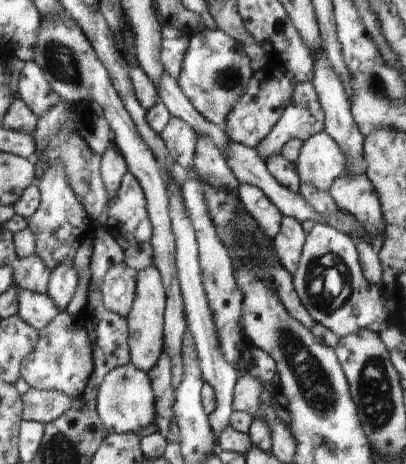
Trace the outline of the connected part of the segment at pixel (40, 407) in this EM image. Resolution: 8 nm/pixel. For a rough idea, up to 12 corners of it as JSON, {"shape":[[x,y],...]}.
{"shape":[[30,388],[22,395],[22,417],[43,425],[69,409],[71,399]]}

